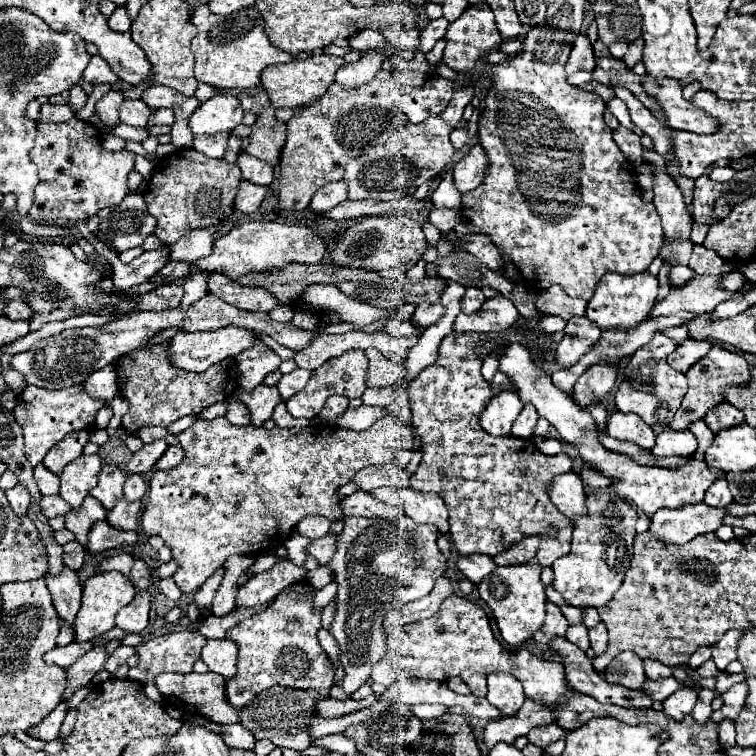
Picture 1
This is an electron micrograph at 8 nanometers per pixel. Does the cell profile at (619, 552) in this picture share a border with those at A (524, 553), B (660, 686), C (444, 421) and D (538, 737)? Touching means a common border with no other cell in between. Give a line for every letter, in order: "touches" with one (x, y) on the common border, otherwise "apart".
A: apart
B: apart
C: touches (570, 544)
D: apart

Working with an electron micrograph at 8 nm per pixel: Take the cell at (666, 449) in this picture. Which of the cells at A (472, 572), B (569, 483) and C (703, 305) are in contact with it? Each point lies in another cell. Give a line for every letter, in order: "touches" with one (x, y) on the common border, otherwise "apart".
A: apart
B: apart
C: apart

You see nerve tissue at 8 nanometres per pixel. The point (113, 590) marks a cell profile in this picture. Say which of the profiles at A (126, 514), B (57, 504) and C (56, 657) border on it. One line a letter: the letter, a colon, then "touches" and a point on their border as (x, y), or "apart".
A: apart
B: apart
C: touches (82, 641)

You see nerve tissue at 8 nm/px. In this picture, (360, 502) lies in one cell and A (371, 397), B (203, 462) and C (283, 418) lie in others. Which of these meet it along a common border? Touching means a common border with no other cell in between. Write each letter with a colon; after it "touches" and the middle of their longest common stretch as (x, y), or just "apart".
A: apart
B: touches (341, 508)
C: apart

